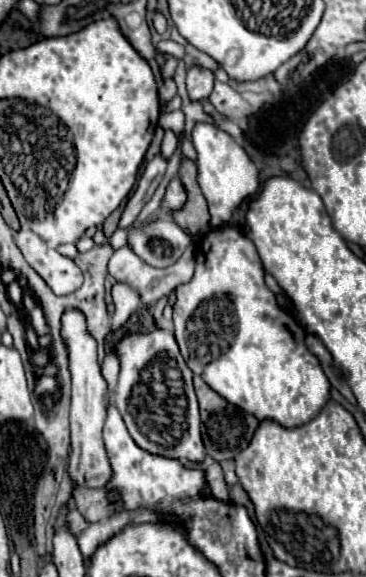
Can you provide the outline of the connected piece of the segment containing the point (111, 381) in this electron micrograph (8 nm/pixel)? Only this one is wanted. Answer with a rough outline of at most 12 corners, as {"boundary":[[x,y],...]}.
{"boundary":[[106,353],[102,375],[110,391],[116,387],[120,371],[118,355]]}

